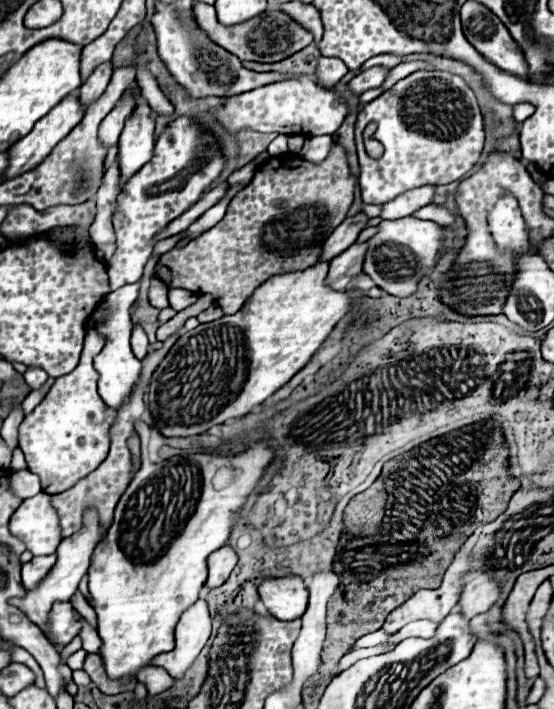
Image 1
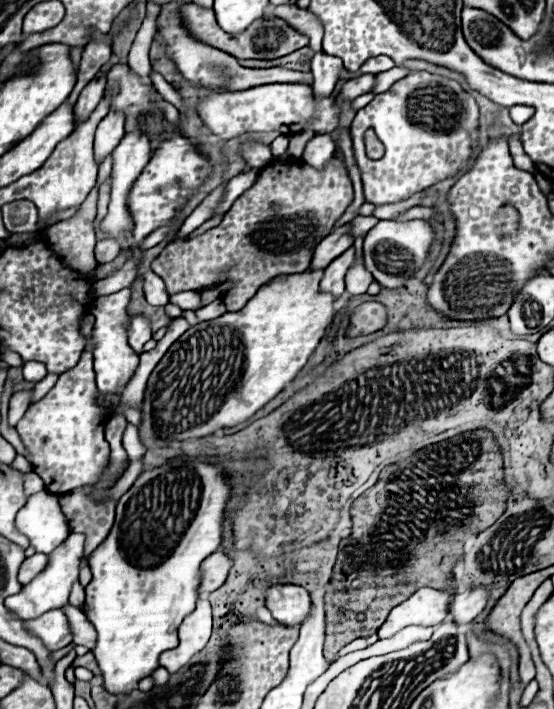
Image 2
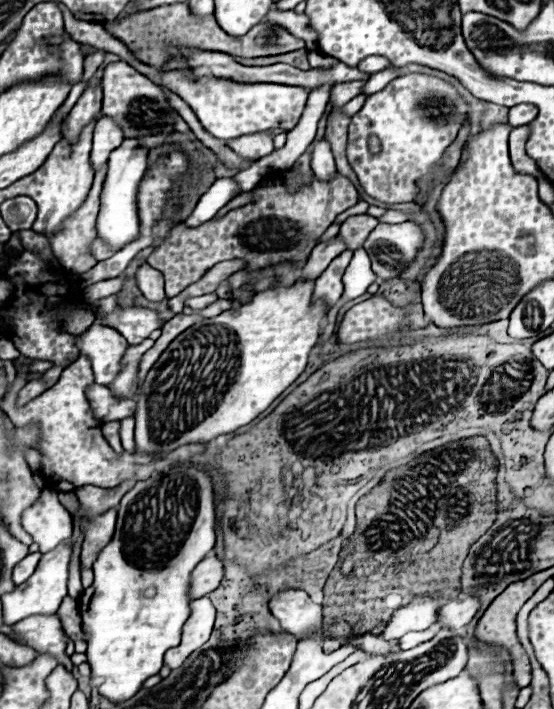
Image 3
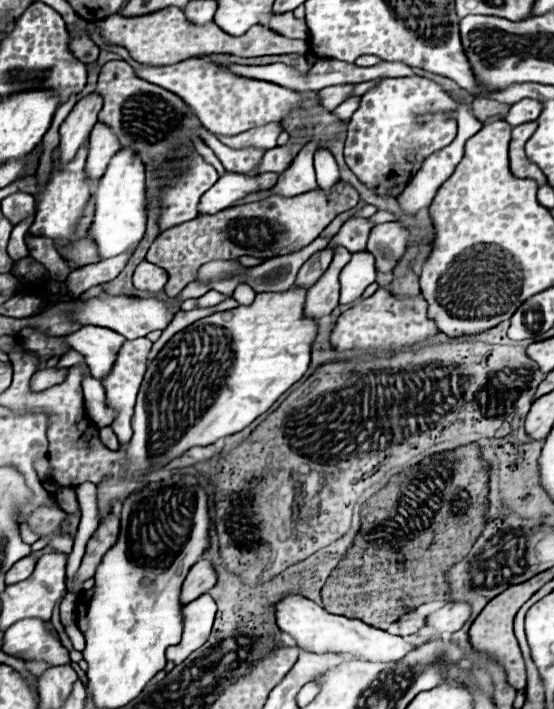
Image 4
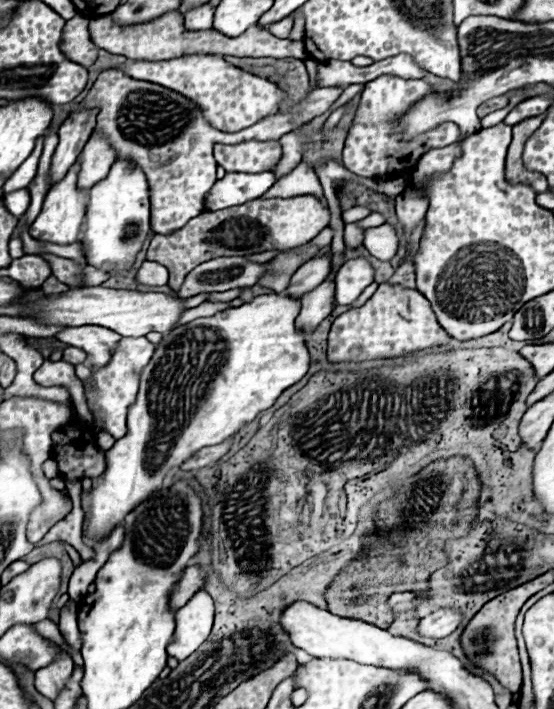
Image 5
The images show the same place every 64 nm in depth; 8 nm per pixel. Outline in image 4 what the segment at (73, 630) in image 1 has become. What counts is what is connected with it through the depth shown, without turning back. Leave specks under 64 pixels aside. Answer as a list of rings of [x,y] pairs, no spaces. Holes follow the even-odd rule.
[[[20,620],[4,632],[2,652],[24,662],[42,660],[52,666],[70,664],[68,650],[44,628],[44,620]]]

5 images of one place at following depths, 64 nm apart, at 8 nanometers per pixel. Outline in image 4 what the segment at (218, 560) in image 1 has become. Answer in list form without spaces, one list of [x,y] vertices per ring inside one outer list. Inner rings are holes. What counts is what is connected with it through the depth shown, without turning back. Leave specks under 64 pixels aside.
[[[200,560],[196,562],[184,584],[182,584],[182,590],[180,590],[180,604],[188,604],[192,600],[196,600],[196,596],[202,596],[204,592],[208,592],[212,586],[216,584],[216,572],[214,572],[214,566],[210,560]]]

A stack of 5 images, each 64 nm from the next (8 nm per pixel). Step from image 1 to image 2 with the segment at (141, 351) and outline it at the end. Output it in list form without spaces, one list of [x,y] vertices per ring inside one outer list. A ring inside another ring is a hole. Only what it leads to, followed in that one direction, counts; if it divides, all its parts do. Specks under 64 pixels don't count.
[[[142,314],[130,316],[130,326],[128,326],[128,342],[134,348],[134,352],[140,354],[140,348],[152,338],[152,328],[150,328],[150,320]]]

